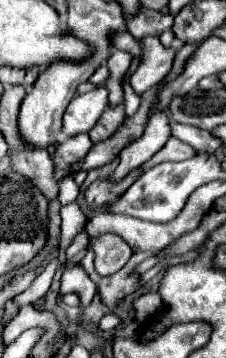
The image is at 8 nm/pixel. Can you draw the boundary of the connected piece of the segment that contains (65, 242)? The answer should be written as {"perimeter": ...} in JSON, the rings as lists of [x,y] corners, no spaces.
{"perimeter":[[[76,201],[61,207],[60,215],[62,223],[58,261],[60,264],[65,265],[67,262],[65,250],[73,241],[73,238],[83,230],[88,219]]]}

